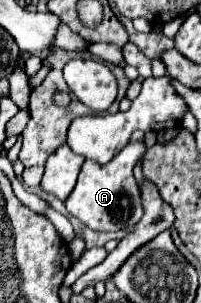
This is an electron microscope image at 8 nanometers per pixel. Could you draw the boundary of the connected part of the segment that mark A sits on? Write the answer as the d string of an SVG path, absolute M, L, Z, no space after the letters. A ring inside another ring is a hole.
M129 142L111 162L97 164L93 160L85 160L77 186L65 200L67 210L77 216L85 226L99 232L115 232L115 230L131 230L139 218L143 216L143 204L141 204L141 192L139 184L133 178L135 164L145 154L145 142Z

